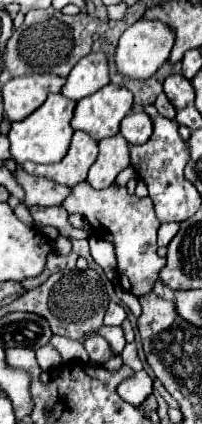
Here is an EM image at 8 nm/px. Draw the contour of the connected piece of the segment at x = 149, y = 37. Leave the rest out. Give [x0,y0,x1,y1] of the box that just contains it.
[115,17,175,79]

